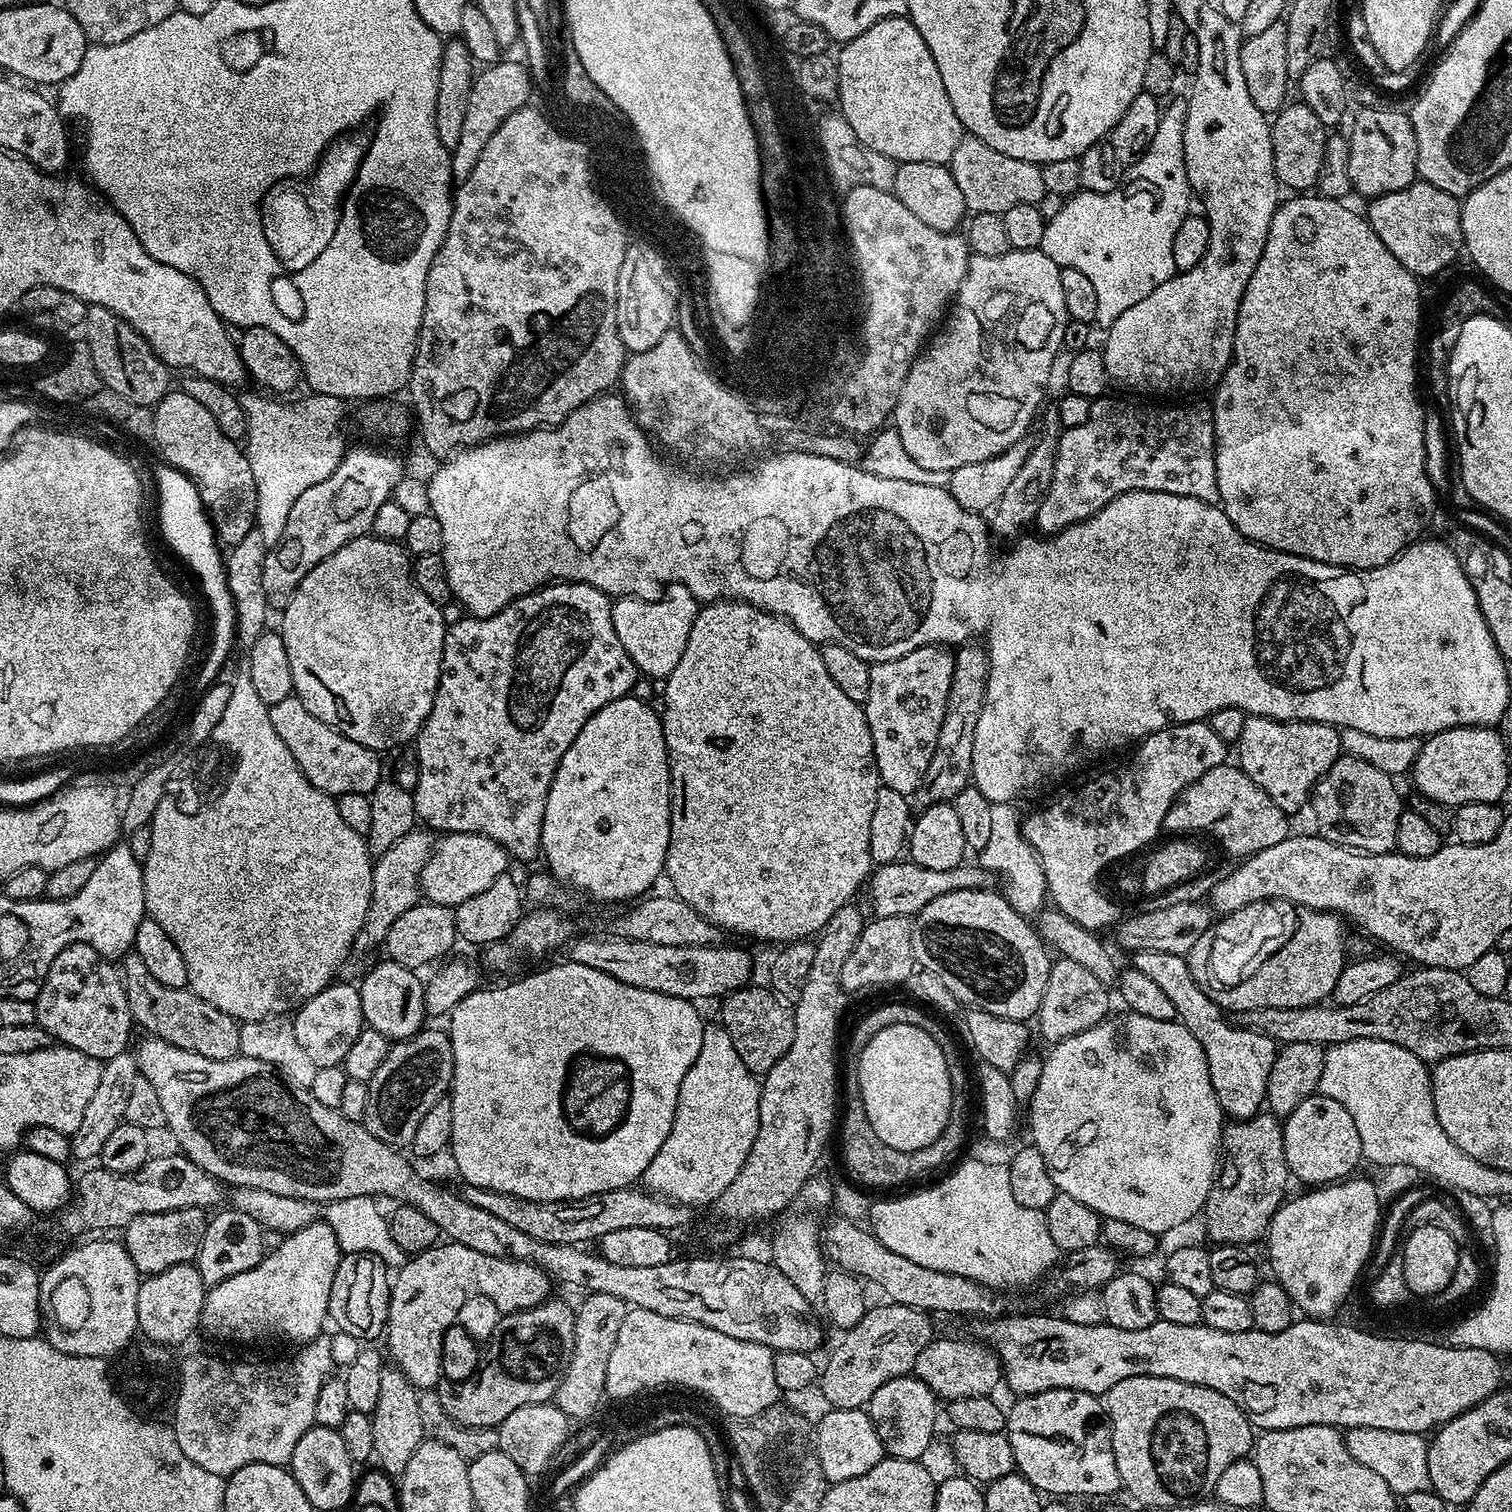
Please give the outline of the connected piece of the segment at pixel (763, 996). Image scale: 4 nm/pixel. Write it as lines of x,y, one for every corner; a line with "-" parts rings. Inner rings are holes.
745,986
737,992
729,992
723,997
719,1023
730,1034
738,1054
746,1066
757,1074
765,1074
788,1050
794,1042
794,1011
781,1000
771,987
752,988

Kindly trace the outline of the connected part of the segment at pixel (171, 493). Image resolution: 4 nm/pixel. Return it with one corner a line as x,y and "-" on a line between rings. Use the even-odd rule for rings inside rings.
171,466
163,467
156,472
156,488
160,491
160,532
164,535
165,542
172,547
173,554
196,575
196,580
212,607
212,649
200,668
202,685
208,686
220,676
220,667
223,666
228,651
234,648
236,607
230,594
226,564
222,552
219,552
221,549
218,547
216,533
212,530
212,521
208,518
198,490
192,485
192,479
184,473

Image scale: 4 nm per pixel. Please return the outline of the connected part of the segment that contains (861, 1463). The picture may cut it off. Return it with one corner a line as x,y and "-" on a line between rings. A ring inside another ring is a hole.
832,1408
820,1420
820,1425
814,1428
814,1455
820,1464
822,1474
829,1485
846,1482
870,1470
870,1466
878,1466
880,1460
885,1459
886,1453
882,1442
878,1438
878,1430
874,1430
874,1422
869,1418
867,1411
858,1408

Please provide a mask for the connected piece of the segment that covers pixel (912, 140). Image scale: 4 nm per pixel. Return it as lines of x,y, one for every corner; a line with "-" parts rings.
907,16
874,22
870,30
858,34
839,49
838,112
850,122
854,134
870,150
886,154
901,164
934,162
948,164
954,146
965,130
950,106
942,74
934,66
934,54
922,42
922,34

